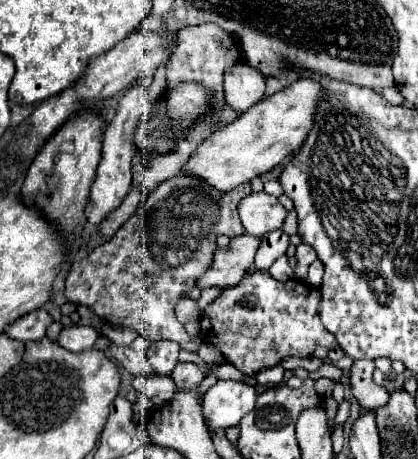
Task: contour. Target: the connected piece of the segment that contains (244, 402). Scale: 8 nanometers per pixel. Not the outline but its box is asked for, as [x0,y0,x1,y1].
[202,380,256,428]

